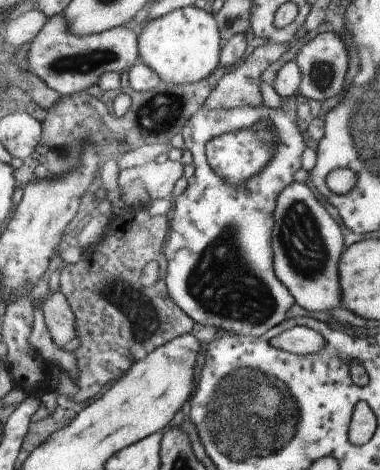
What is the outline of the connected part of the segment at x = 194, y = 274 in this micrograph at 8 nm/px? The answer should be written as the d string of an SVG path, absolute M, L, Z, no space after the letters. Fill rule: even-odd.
M284 99L284 106L281 109L271 109L267 106L243 106L240 108L201 108L188 122L185 129L182 131L182 137L184 138L187 149L191 151L193 162L196 165L196 172L187 177L187 187L185 191L173 198L174 212L170 221L170 233L169 240L166 244L166 256L169 261L169 270L167 275L168 288L170 289L171 297L175 300L175 303L188 313L196 323L200 323L204 326L215 326L221 332L233 332L242 336L262 336L265 333L270 332L273 327L279 325L281 321L285 321L289 309L296 303L296 299L290 289L278 278L278 274L275 271L275 255L274 255L274 227L275 227L275 210L278 204L279 196L282 195L282 191L295 182L295 173L303 167L301 161L303 161L303 151L305 151L304 135L297 124L297 105L293 99ZM259 122L268 122L276 133L274 137L278 140L278 146L276 152L273 154L273 159L261 170L258 174L255 174L247 185L247 190L243 190L241 186L232 184L222 180L219 174L216 174L215 168L210 164L206 154L207 144L216 137L231 133L238 132L239 130L249 130L256 126Z

